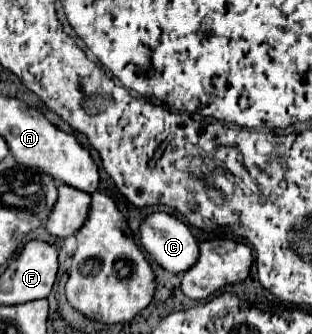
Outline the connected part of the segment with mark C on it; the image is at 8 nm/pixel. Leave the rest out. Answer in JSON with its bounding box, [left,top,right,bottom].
[141,213,199,273]

